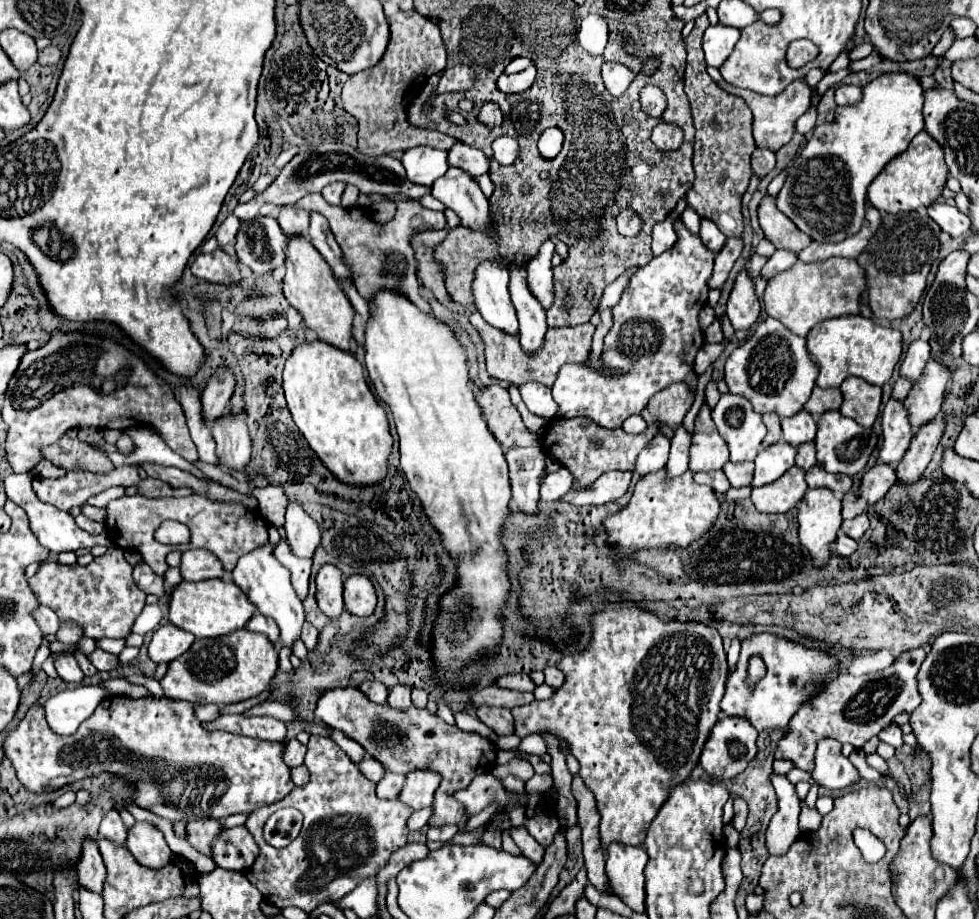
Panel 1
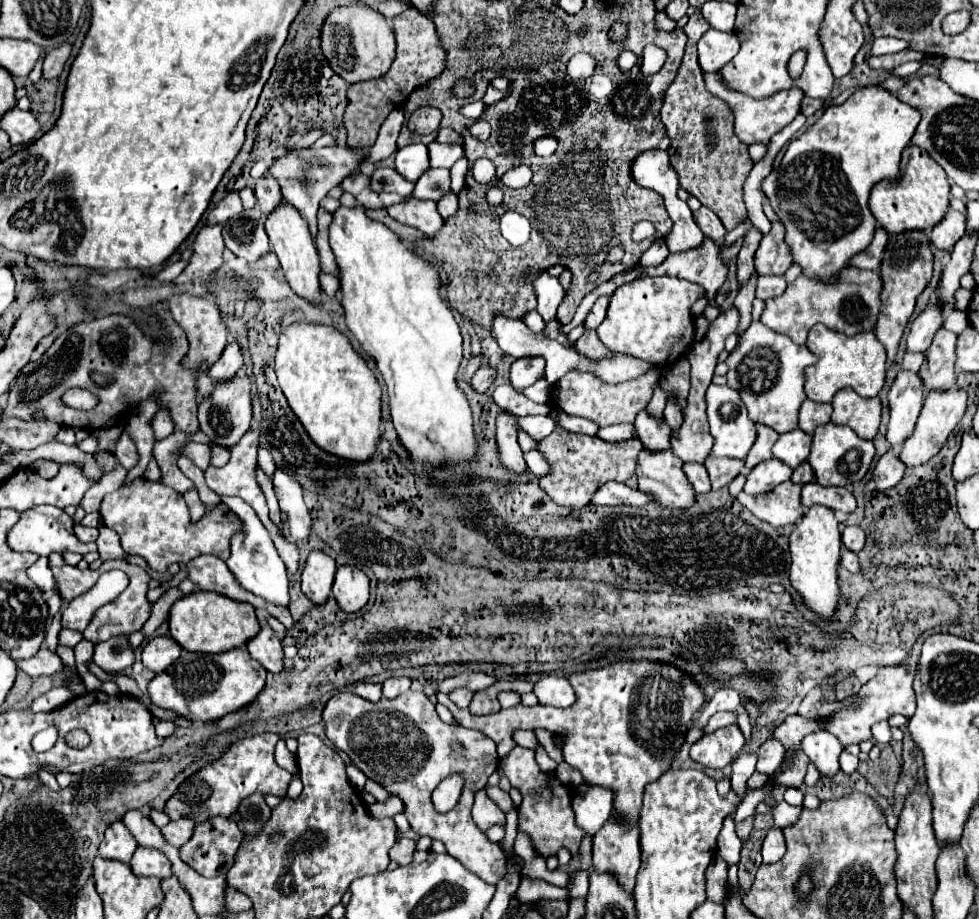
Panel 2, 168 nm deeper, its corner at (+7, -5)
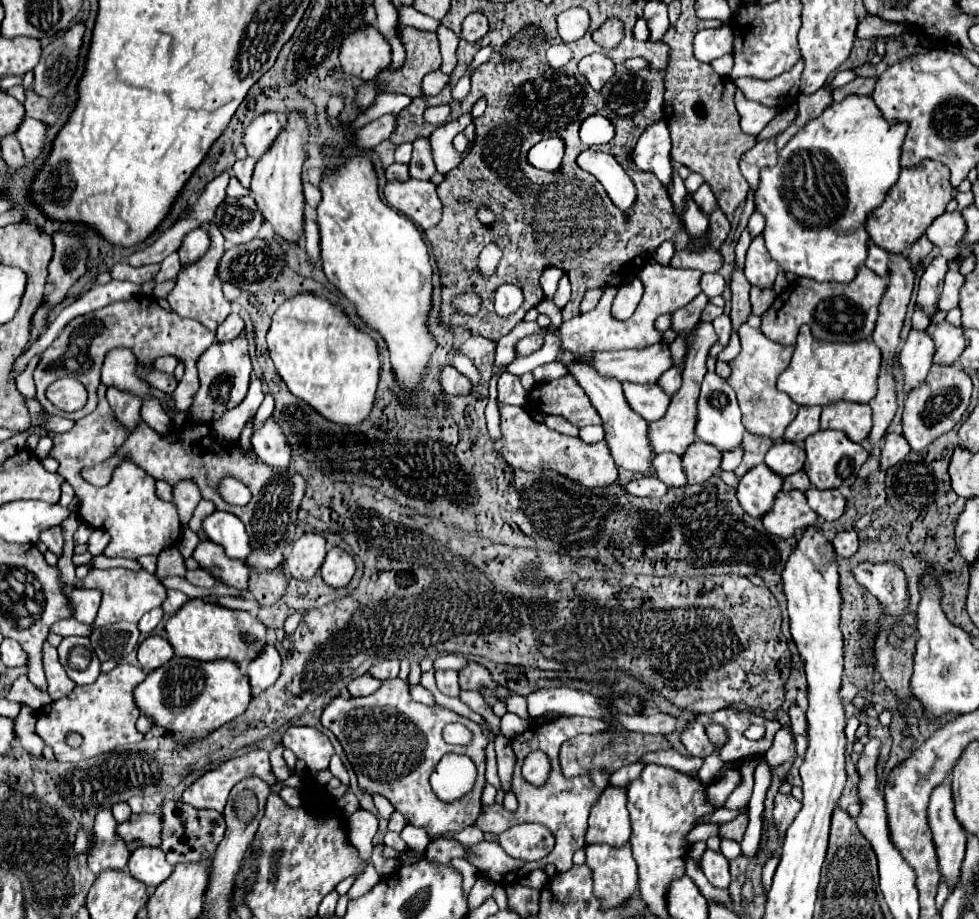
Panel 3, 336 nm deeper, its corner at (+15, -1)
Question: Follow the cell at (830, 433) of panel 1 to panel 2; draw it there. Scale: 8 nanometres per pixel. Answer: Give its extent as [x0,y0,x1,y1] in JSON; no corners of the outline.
[808,422,874,486]

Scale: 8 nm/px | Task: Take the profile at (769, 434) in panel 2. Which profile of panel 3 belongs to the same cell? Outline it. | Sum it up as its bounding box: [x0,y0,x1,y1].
[734,432,772,478]

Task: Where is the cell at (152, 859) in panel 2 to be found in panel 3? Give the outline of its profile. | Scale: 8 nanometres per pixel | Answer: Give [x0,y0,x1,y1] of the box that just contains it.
[128,848,172,886]

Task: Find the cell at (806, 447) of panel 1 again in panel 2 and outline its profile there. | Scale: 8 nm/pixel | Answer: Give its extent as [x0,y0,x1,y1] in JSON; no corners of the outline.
[792,462,814,484]

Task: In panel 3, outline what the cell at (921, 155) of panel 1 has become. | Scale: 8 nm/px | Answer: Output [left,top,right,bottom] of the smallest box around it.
[866,160,952,254]

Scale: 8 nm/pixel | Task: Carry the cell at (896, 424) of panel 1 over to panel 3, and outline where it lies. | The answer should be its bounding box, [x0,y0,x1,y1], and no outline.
[898,330,934,394]

